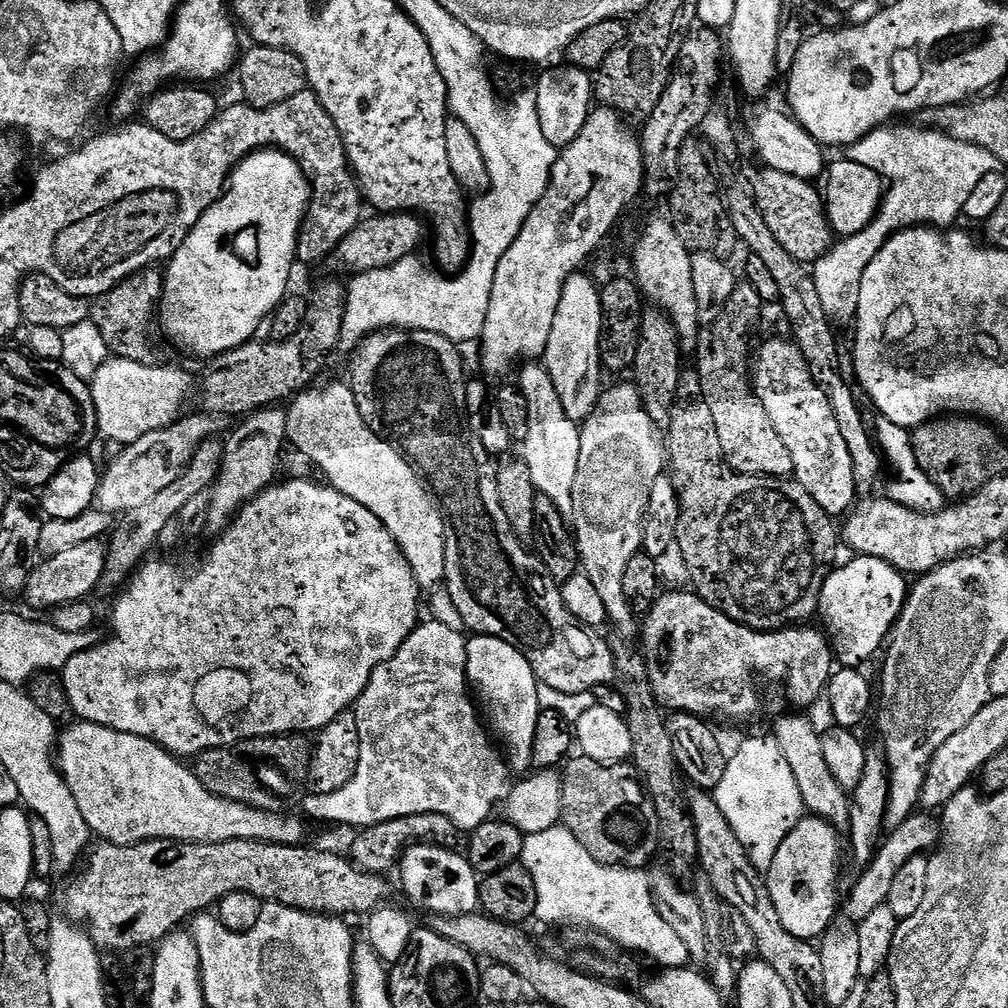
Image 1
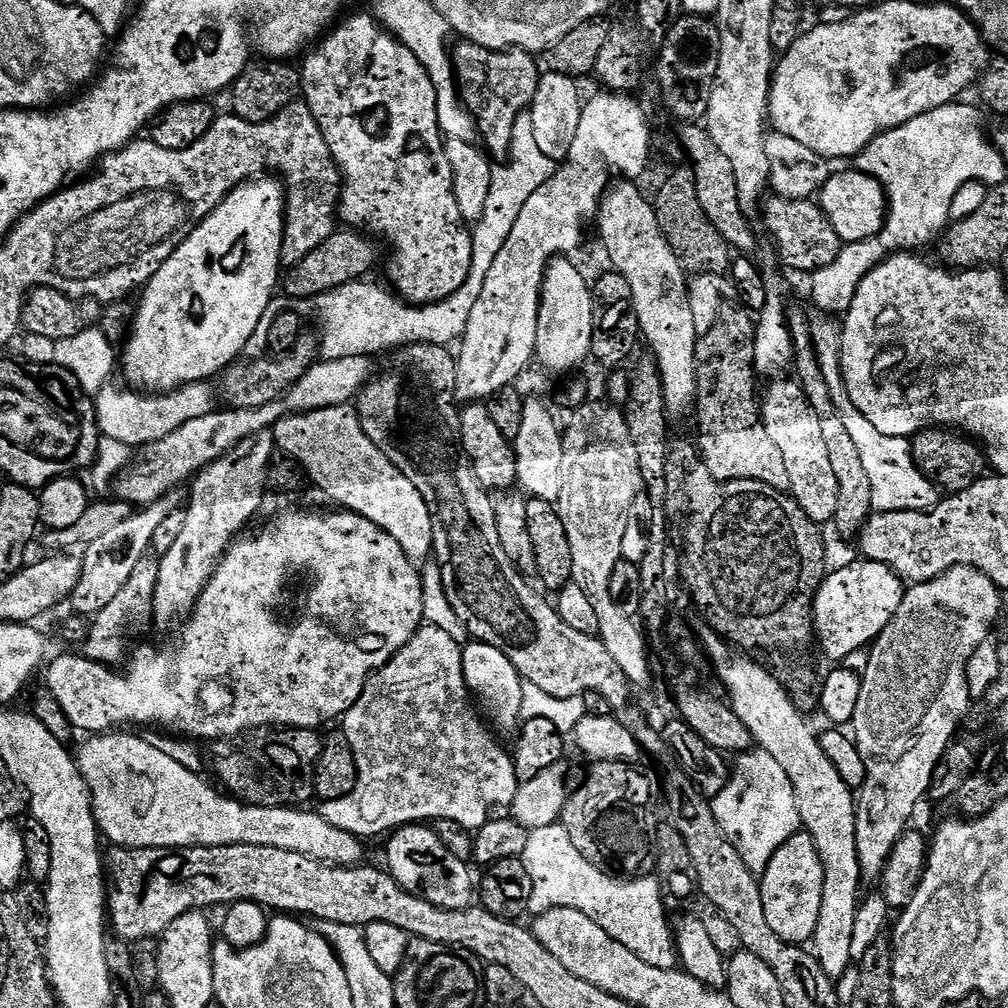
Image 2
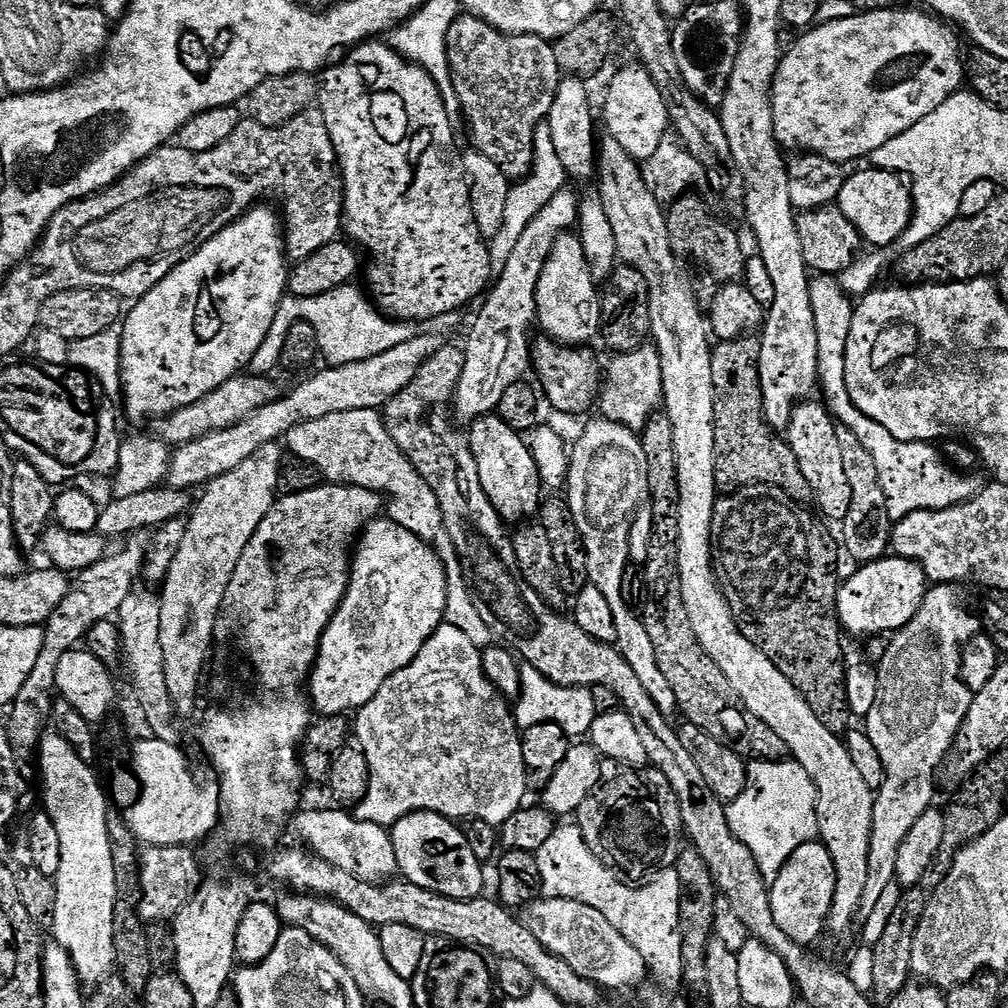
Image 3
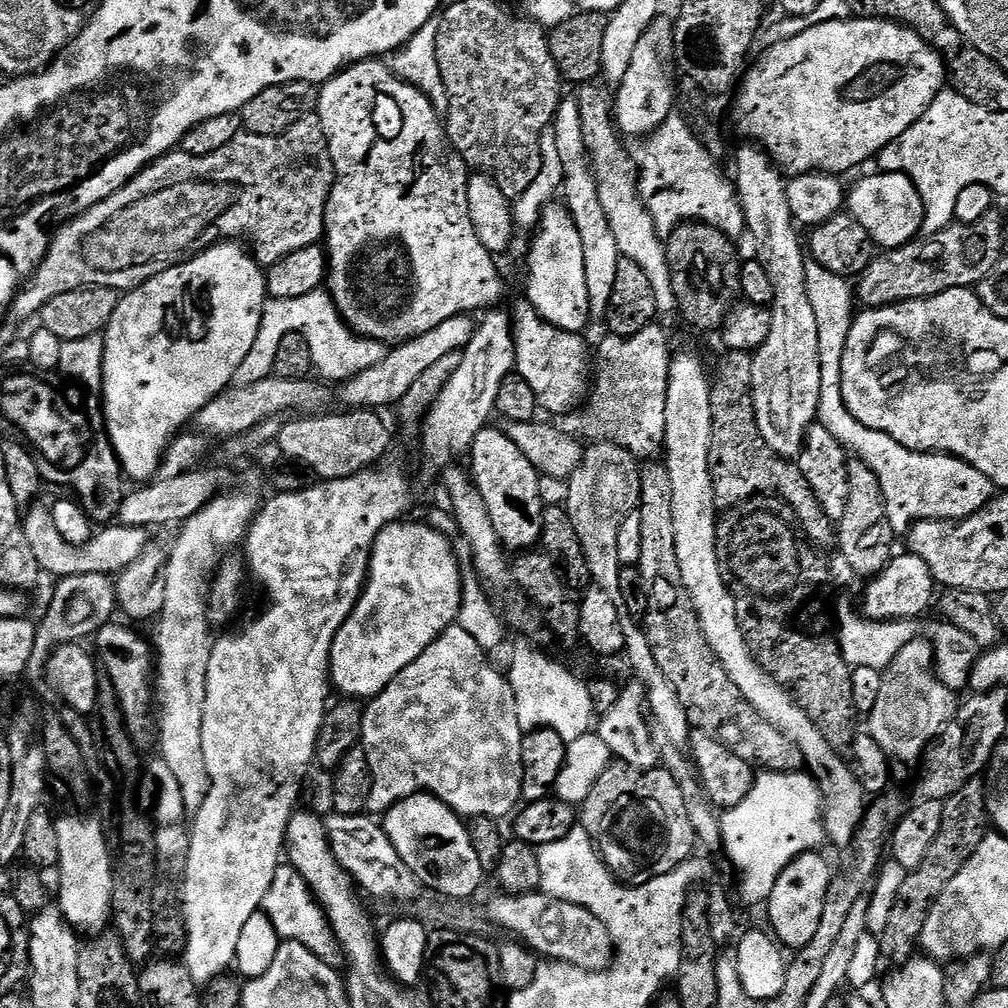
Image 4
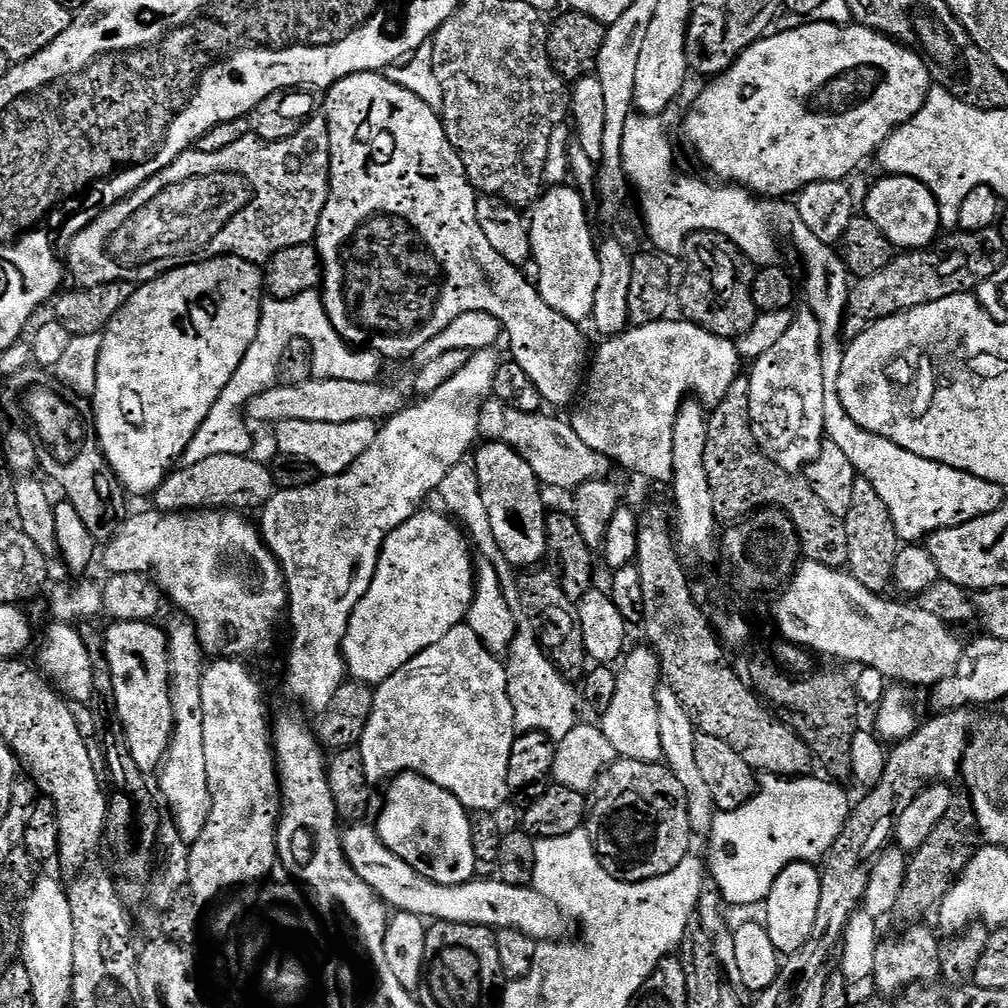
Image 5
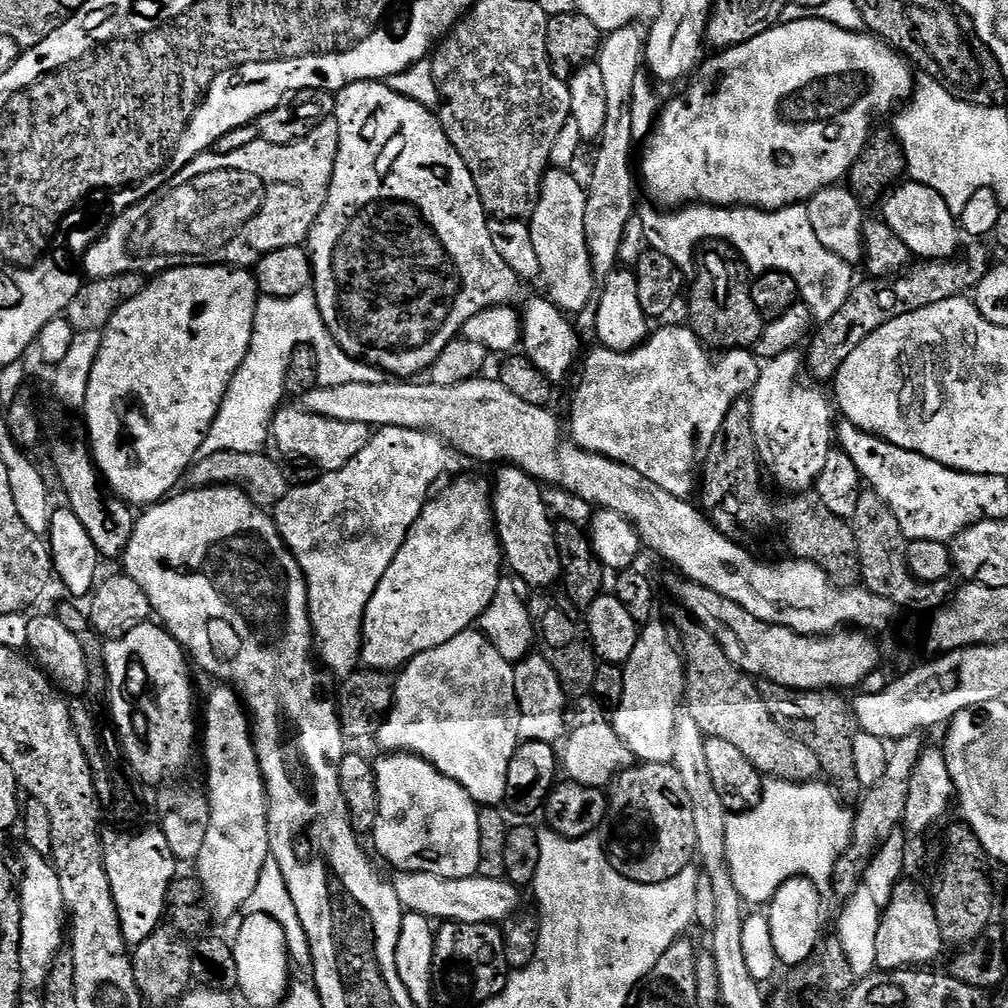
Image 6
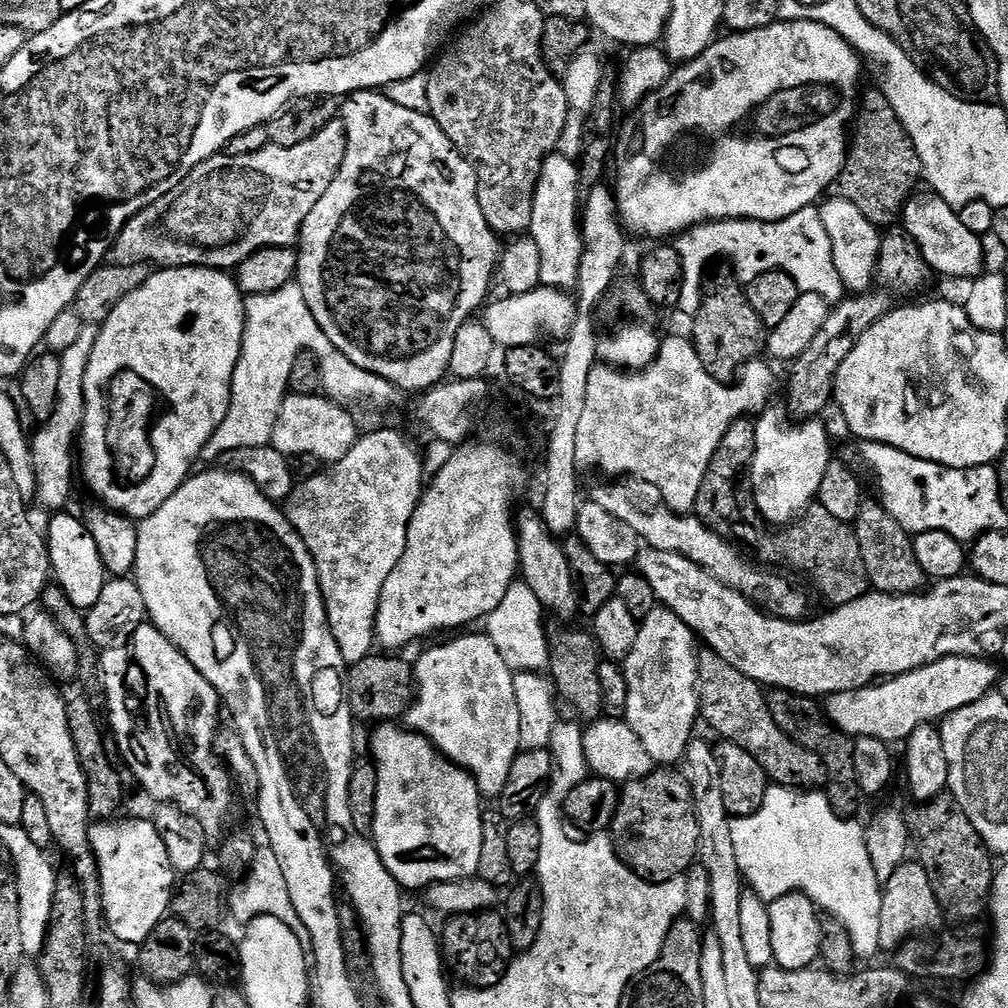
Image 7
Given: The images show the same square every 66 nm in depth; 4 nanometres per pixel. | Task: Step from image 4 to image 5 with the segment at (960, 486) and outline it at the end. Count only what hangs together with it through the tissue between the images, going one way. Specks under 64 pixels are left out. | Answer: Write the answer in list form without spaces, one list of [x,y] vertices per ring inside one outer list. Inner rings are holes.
[[[821,336],[825,435],[832,444],[845,451],[846,458],[850,459],[857,473],[876,488],[876,492],[888,506],[899,541],[904,544],[917,543],[940,529],[964,525],[974,518],[984,517],[1000,509],[1006,502],[1003,485],[910,454],[908,450],[902,450],[881,435],[862,430],[850,418],[838,394],[838,377],[842,372],[844,350],[842,338],[832,340],[832,336]]]

